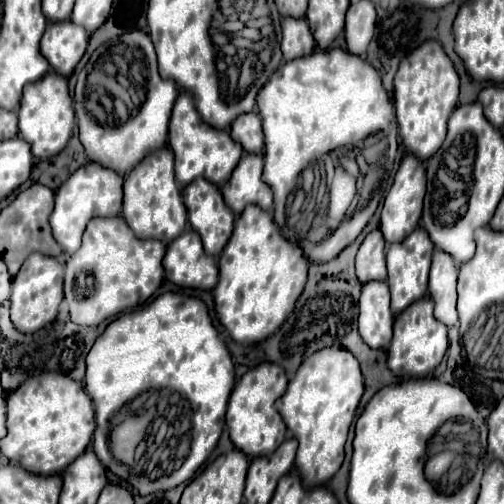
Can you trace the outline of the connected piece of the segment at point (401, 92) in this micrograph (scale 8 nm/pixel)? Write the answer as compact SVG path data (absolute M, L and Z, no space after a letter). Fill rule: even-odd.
M437 40L421 44L405 60L401 60L395 74L395 116L399 132L407 152L419 160L427 160L435 154L447 134L447 118L457 106L459 98L459 76L453 62L445 54Z

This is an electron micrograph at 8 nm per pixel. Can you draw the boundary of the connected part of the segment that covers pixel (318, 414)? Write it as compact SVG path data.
M327 346L325 350L317 350L317 354L311 354L309 358L305 358L305 362L301 362L301 366L297 368L297 374L287 384L285 394L277 400L279 414L283 416L287 428L293 432L293 436L299 440L295 466L299 470L305 486L321 486L339 470L339 466L345 458L343 446L347 440L347 432L353 422L361 394L363 394L363 376L361 376L357 358L353 354L349 354L349 350L341 350L339 346Z

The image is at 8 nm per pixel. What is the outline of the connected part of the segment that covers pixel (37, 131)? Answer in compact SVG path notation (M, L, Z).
M49 72L41 80L25 86L17 116L19 116L19 136L31 144L33 156L51 158L59 154L65 148L67 140L71 138L73 126L75 126L75 112L73 112L73 100L67 88L67 78L61 78L61 74Z

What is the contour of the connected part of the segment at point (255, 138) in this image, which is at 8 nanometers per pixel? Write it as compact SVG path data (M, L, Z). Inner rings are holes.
M255 112L239 114L231 124L231 136L245 148L245 152L259 154L263 150L263 130L259 114Z

